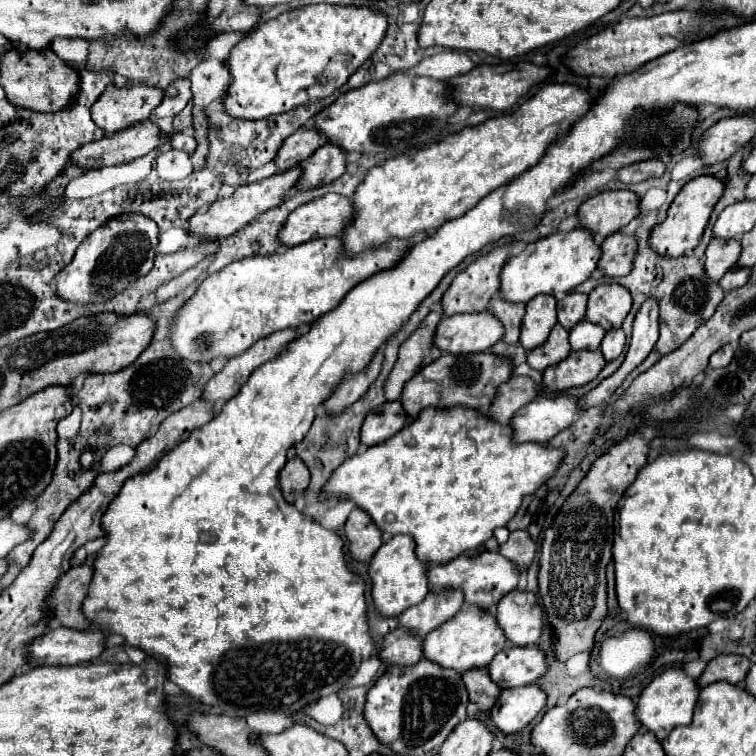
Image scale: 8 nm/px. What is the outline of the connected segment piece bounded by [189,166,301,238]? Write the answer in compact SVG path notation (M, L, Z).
M295 166L291 170L275 174L271 178L263 178L253 184L243 184L229 198L219 198L217 202L213 202L207 212L197 212L189 220L189 224L191 224L189 232L195 236L205 236L205 238L225 238L229 234L235 234L237 230L247 226L249 222L253 222L259 214L263 214L271 208L277 208L285 200L285 196L289 194L289 190L297 186L299 178L301 178L301 166Z

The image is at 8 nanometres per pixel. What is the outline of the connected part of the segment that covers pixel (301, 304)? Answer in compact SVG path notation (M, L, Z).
M315 238L311 242L269 256L251 256L237 260L231 266L225 266L223 270L207 276L197 288L197 292L175 312L169 330L169 342L175 348L175 352L189 362L211 362L219 356L235 358L237 354L243 354L251 344L273 332L307 326L323 314L331 312L355 284L359 284L361 280L369 278L379 270L395 266L403 252L409 248L409 244L409 240L393 240L385 248L367 250L353 258L339 258L339 238Z

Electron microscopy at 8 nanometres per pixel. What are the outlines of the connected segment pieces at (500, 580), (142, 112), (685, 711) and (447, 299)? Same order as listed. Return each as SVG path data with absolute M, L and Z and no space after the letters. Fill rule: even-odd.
M467 552L459 558L443 564L443 566L431 566L427 570L427 582L429 592L435 594L447 594L451 590L463 592L463 604L481 606L483 610L491 610L507 592L511 592L517 586L519 572L515 570L515 564L503 558L499 552Z
M115 84L99 96L99 102L91 106L91 118L107 134L129 128L137 122L143 122L163 100L163 90L147 84L131 84L119 88Z
M667 668L663 674L655 676L651 684L643 688L635 708L635 718L639 720L641 728L655 734L657 740L663 740L675 726L691 722L697 696L699 696L699 686L693 678L685 676L681 668Z
M509 246L495 248L459 272L443 296L443 314L453 316L479 312L473 304L473 292L483 292L483 308L487 308L489 298L499 290L499 272L507 260L507 252Z

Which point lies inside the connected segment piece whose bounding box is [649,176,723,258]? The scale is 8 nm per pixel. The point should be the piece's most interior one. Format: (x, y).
(688, 215)

